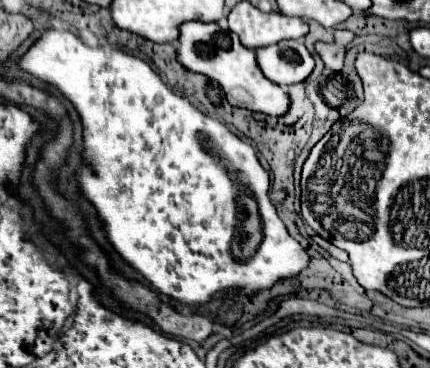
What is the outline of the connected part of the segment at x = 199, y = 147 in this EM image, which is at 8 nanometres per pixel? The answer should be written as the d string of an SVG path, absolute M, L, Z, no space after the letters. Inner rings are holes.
M44 29L40 39L44 39L44 47L48 49L36 39L18 59L18 69L30 73L42 83L54 85L76 109L84 127L82 167L74 175L78 187L82 189L84 199L92 201L96 207L98 219L114 251L148 279L158 293L184 305L206 305L226 289L236 289L240 295L252 297L286 277L296 277L308 267L308 253L286 231L276 207L268 199L268 173L248 143L240 141L220 121L198 111L186 97L176 95L144 59L122 49L106 51L102 47L88 47L74 33L64 29ZM240 185L246 185L254 195L264 221L264 241L248 261L238 261L230 253L230 243L236 231L236 197Z

